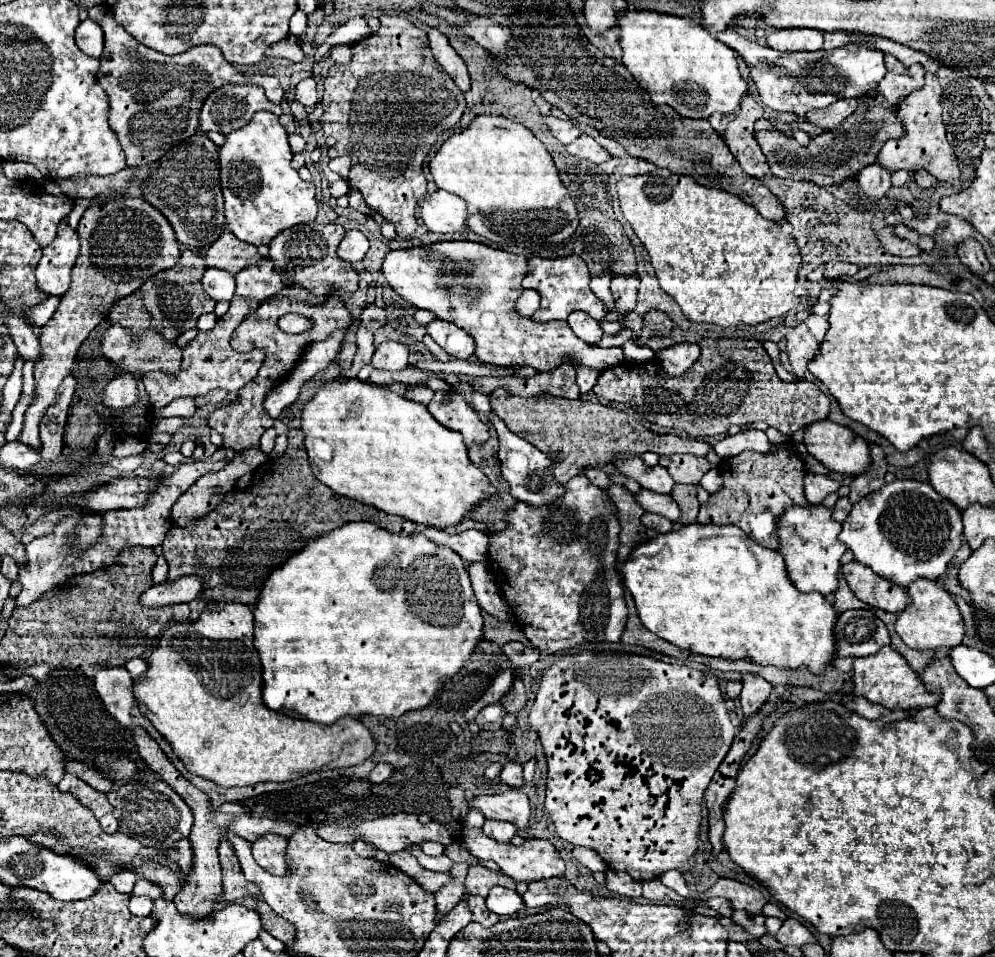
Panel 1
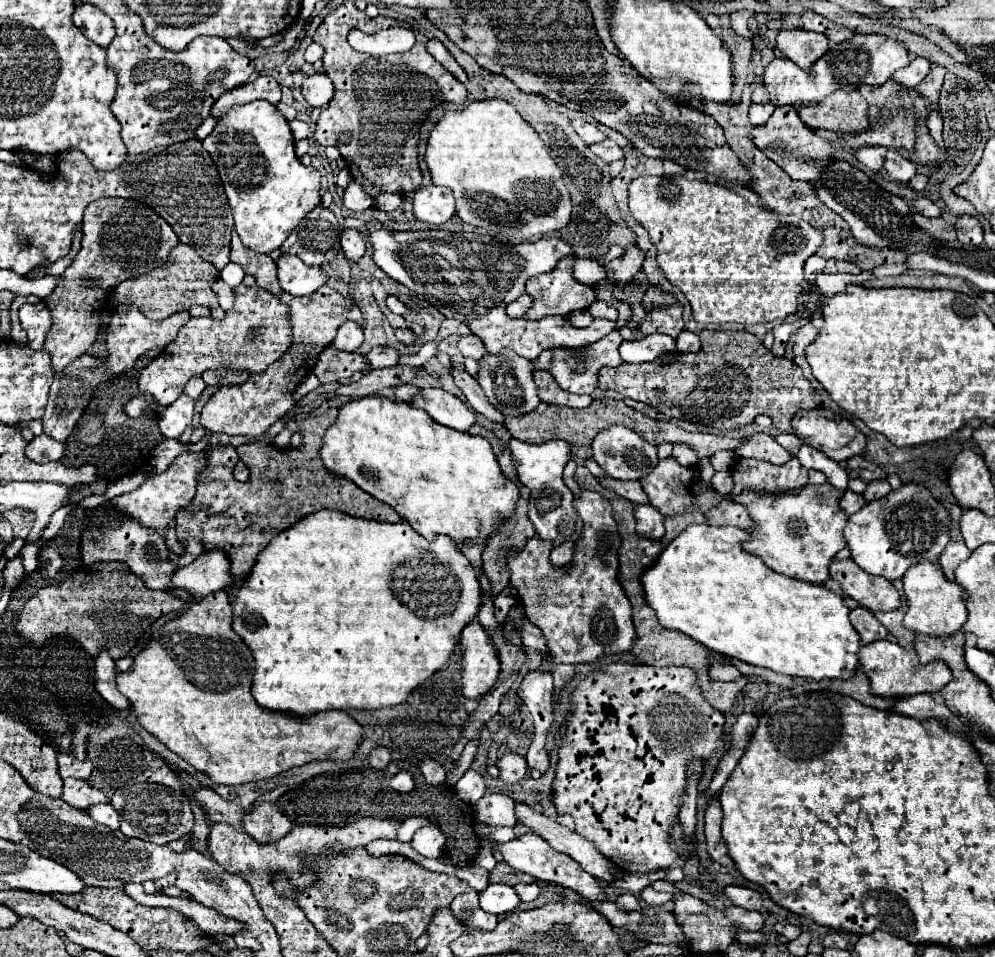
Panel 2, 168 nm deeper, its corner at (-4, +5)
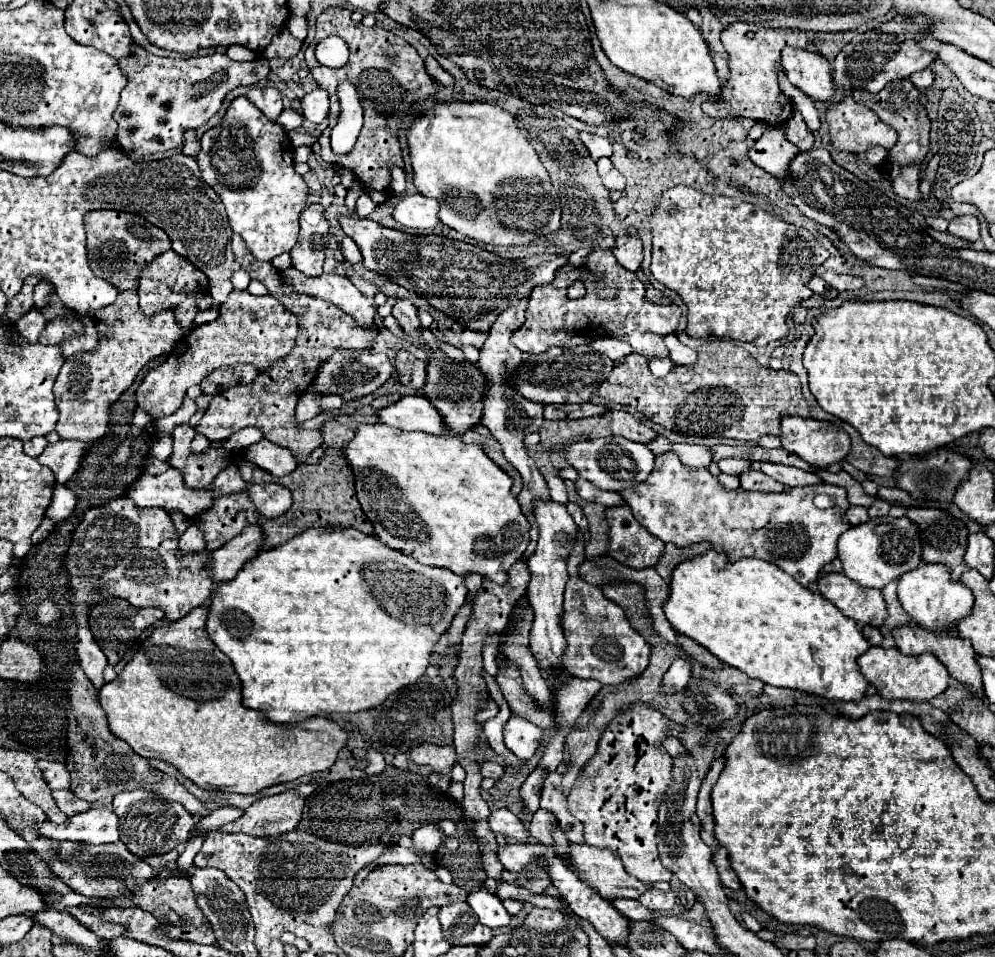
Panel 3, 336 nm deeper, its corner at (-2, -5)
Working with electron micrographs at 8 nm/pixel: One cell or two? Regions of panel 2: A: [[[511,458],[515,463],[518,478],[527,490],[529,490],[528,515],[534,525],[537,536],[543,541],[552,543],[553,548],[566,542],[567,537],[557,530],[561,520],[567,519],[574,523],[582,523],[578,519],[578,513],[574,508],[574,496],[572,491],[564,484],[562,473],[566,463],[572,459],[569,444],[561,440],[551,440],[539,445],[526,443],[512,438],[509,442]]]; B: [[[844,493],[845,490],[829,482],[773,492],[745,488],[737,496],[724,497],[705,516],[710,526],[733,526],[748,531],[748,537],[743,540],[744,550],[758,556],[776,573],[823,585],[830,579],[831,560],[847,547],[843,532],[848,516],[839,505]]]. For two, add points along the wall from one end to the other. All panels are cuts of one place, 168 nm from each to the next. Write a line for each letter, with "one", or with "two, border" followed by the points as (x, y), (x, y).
A: one
B: two, border (728, 496), (732, 501), (738, 502), (745, 509), (752, 522), (748, 531)

